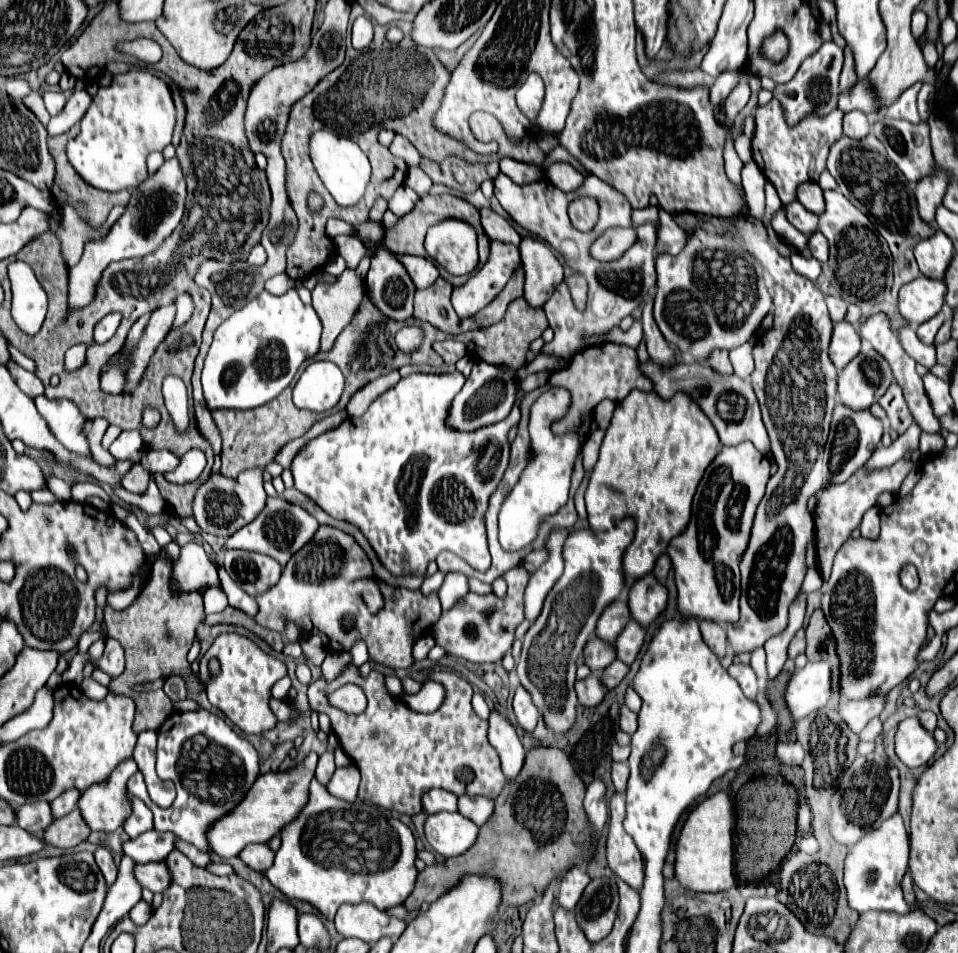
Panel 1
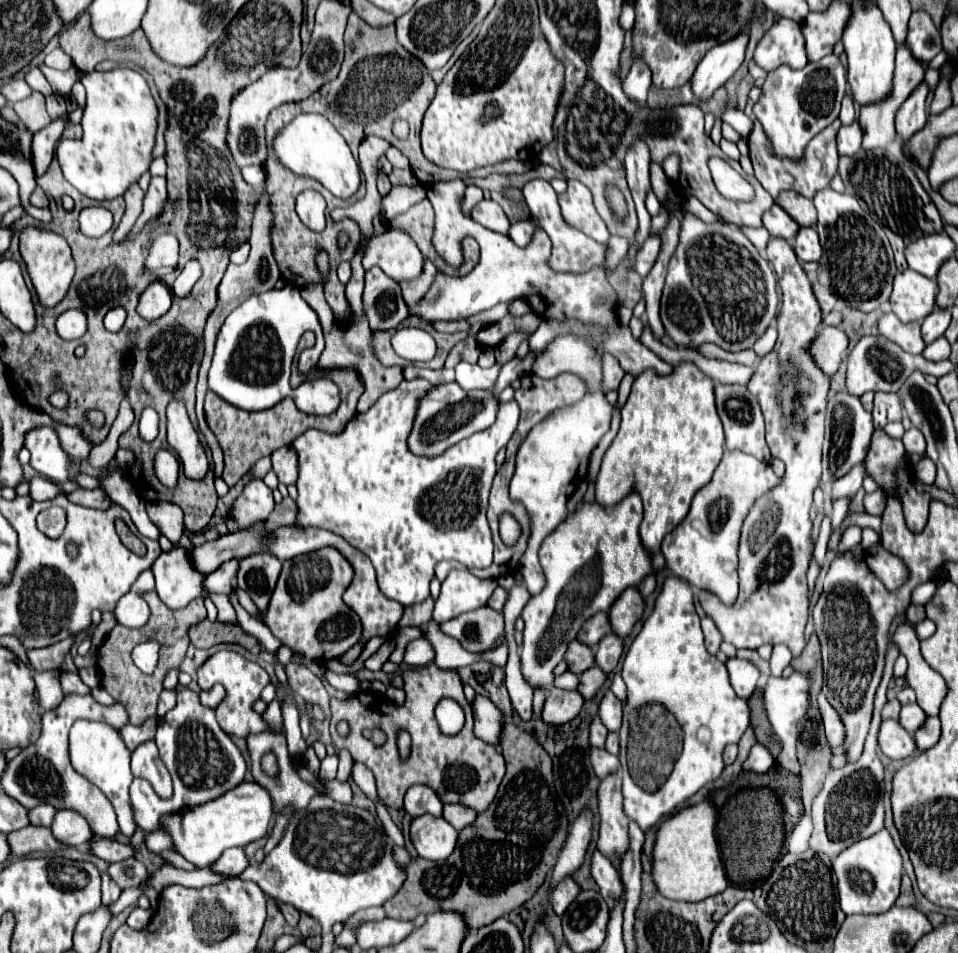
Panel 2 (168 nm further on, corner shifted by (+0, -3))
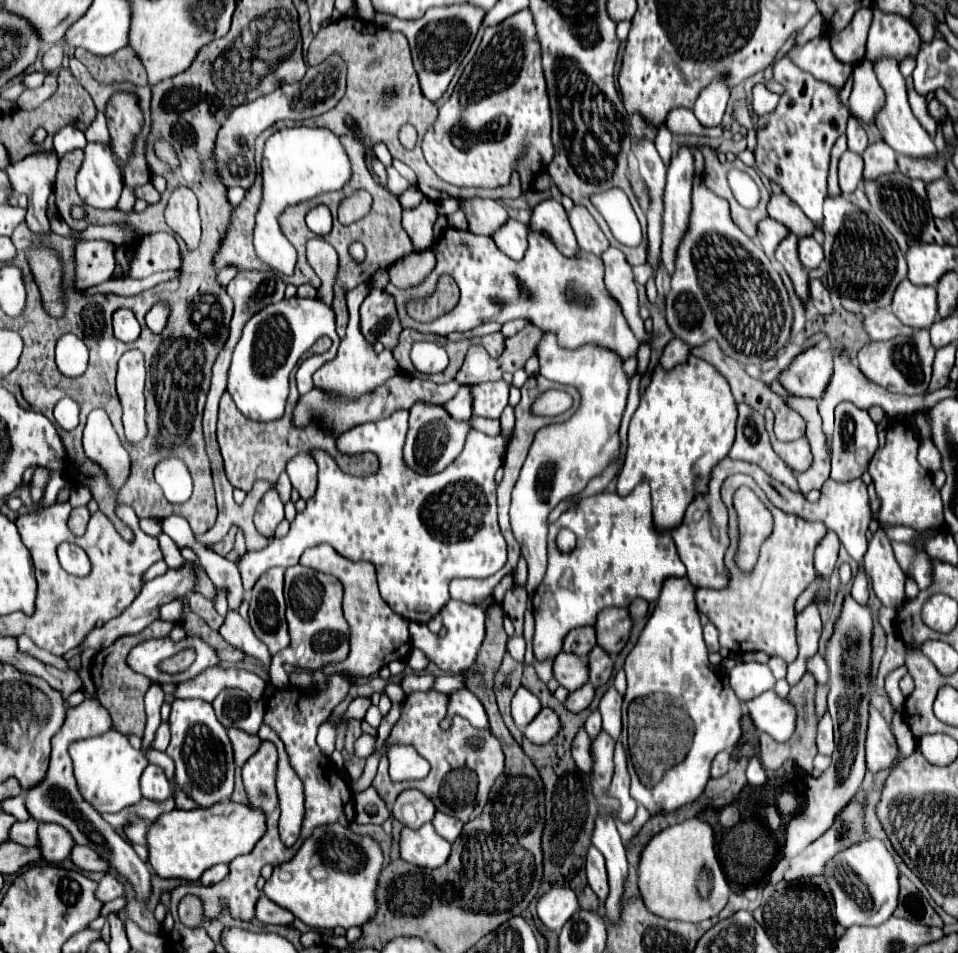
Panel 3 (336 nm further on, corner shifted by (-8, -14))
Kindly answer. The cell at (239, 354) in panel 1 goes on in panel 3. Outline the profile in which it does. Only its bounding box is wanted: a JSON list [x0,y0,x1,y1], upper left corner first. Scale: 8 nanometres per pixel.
[228,298,341,420]

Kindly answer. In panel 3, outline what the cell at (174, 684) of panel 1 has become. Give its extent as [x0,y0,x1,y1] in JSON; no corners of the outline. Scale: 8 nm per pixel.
[152,724,170,752]

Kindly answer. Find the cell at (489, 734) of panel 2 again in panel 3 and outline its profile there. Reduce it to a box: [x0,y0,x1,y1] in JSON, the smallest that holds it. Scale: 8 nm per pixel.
[448,688,488,730]

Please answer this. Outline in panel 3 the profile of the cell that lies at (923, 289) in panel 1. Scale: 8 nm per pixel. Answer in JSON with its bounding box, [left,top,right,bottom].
[892,280,936,328]

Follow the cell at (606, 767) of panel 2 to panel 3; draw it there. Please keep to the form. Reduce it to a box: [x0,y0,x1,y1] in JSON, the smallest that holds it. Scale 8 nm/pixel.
[570,728,592,772]

